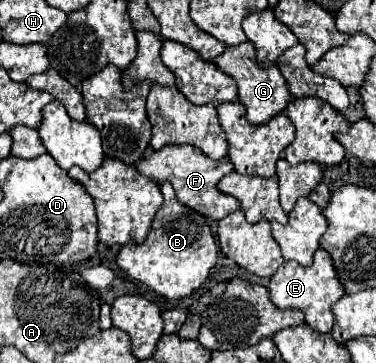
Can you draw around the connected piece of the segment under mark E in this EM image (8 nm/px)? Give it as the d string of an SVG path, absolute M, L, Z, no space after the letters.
M318 249L314 253L314 263L310 267L302 267L296 261L282 263L282 267L270 277L268 293L270 293L270 301L278 309L298 309L304 313L304 321L312 329L316 329L320 333L330 333L330 329L334 325L334 315L332 315L330 307L344 295L344 287L336 277L330 253Z

